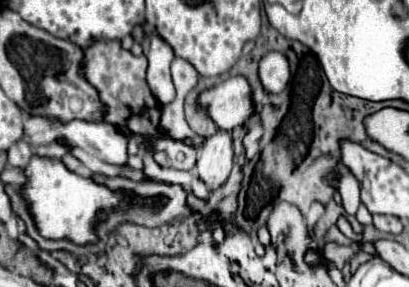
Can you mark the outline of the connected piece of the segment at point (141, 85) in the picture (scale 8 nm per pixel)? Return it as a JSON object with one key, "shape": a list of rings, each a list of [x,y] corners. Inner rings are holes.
{"shape":[[[101,39],[93,41],[83,55],[83,65],[81,65],[81,75],[97,89],[99,101],[107,107],[103,121],[117,125],[119,129],[125,129],[133,135],[143,137],[143,149],[151,147],[153,149],[153,159],[163,167],[163,161],[181,171],[189,171],[195,167],[197,161],[197,151],[199,147],[187,145],[181,139],[171,139],[161,131],[161,105],[153,97],[149,83],[145,79],[147,73],[147,57],[145,55],[133,55],[131,51],[121,47],[119,39]]]}

